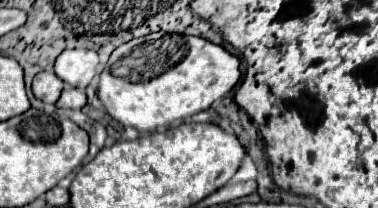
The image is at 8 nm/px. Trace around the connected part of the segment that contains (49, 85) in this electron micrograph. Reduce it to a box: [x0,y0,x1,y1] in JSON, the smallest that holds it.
[33,72,63,104]

